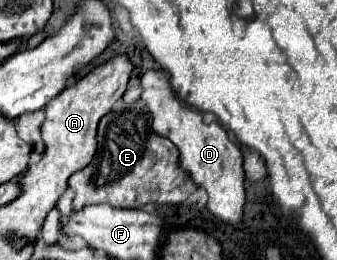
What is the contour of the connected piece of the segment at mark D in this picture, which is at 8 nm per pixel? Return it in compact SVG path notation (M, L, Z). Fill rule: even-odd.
M147 71L141 77L143 95L141 99L147 103L153 115L153 129L173 141L181 153L181 167L189 173L189 177L199 185L205 187L209 193L207 209L225 223L239 223L245 205L245 189L243 189L243 157L241 149L229 141L227 131L217 123L205 123L199 111L193 111L181 105L175 99L175 93L169 85L169 79L161 71Z

